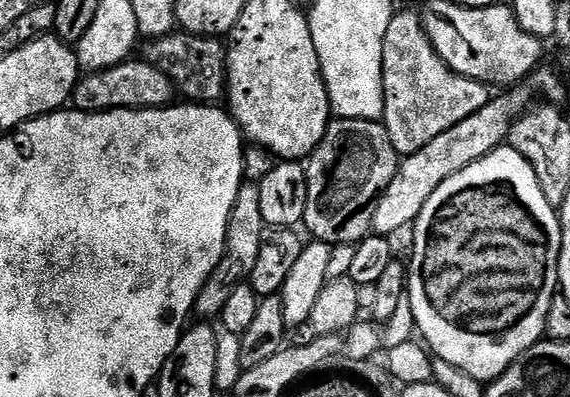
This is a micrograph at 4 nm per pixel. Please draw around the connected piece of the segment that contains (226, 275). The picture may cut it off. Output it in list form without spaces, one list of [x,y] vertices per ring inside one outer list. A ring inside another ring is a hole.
[[[248,181],[242,182],[239,193],[235,193],[235,205],[231,209],[229,228],[225,252],[215,265],[215,269],[207,277],[207,281],[199,289],[197,299],[193,302],[193,311],[201,321],[213,321],[220,316],[223,305],[231,298],[231,293],[240,283],[246,282],[251,269],[255,269],[255,260],[259,257],[259,249],[263,245],[267,228],[263,221],[263,213],[259,213],[259,189],[257,184]]]

